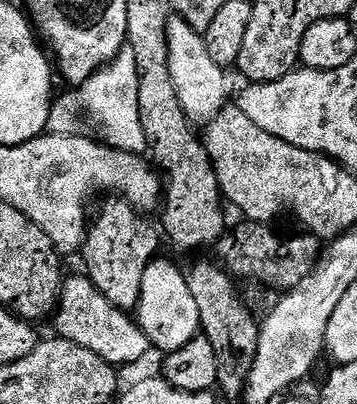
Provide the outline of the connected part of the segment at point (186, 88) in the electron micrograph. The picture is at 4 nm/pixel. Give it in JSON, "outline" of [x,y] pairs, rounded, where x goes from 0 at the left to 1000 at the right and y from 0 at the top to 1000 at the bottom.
{"outline":[[[479,47],[465,69],[471,104],[471,163],[482,173],[482,203],[493,213],[493,233],[504,233],[504,262],[515,262],[515,282],[546,309],[574,312],[619,282],[636,265],[633,188],[636,181],[605,153],[594,153],[594,134],[583,134],[577,92],[524,50]]]}

